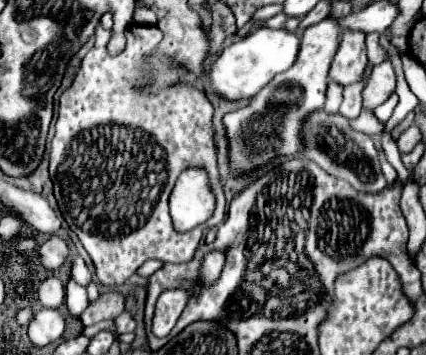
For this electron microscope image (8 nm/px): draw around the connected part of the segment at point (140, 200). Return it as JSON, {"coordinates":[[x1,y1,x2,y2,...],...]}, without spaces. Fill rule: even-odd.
{"coordinates":[[98,25,96,27,96,41,94,41,92,51,82,59,82,67,80,67,78,75,74,77,74,83,60,97,56,133,54,133,54,139,52,139,52,145,50,145,50,177,54,181,54,195,56,195,58,207,60,207,62,215,64,215,66,223,70,225,70,229,78,235,80,243,84,245,84,249,92,257,92,261,96,265,96,275,98,275,100,283,104,283,104,285,122,285,122,281,126,281,148,259,160,259,160,261,166,261,166,263,184,263,184,261,190,261,194,257,194,251,196,251,200,239,204,236,205,229,218,226,224,221,224,191,222,191,222,185,220,185,220,179,218,179,218,169,216,169,216,147,214,147,214,129,212,129,212,111,214,109,212,109,208,97,204,95,204,91,198,89,192,83,172,83,172,85,166,85,166,87,157,93,160,95,146,95,143,89,141,80,146,80,147,75,152,73,152,68,147,63,147,59,154,53,154,47,162,41,162,31,158,27,154,27,154,25,130,25,126,29,126,45,124,51,120,55,116,55,116,57,108,55,108,51,106,51,108,39,110,39,110,31,106,31,104,27],[192,167,204,169,208,173,210,189,212,189,212,193,216,197,216,209,214,209,214,215,200,225,200,229,186,231,186,237,184,237,184,233,180,233,180,231,176,231,172,227,172,219,170,219,170,213,168,213,168,197,172,193,172,187,174,187,178,175,182,171,186,171,186,169,192,169]]}

